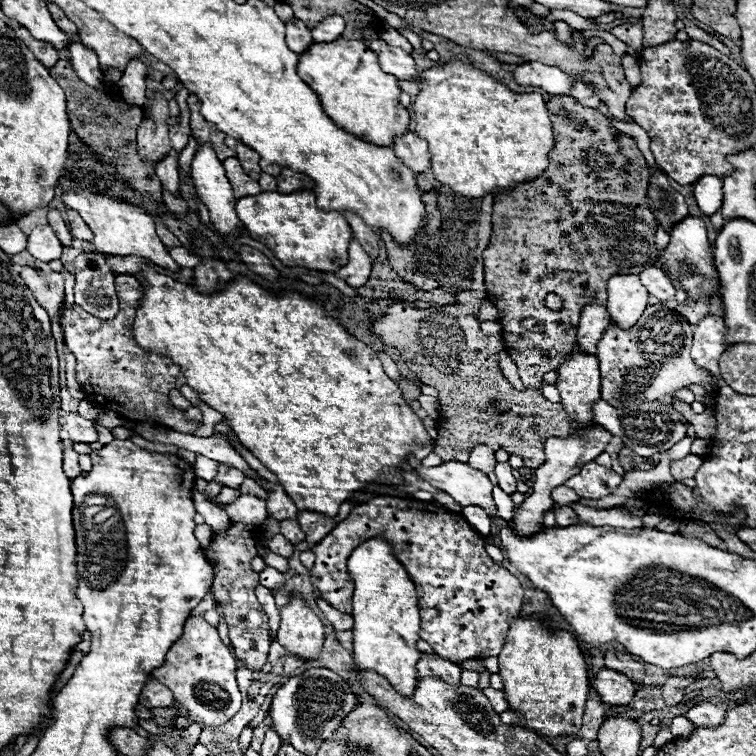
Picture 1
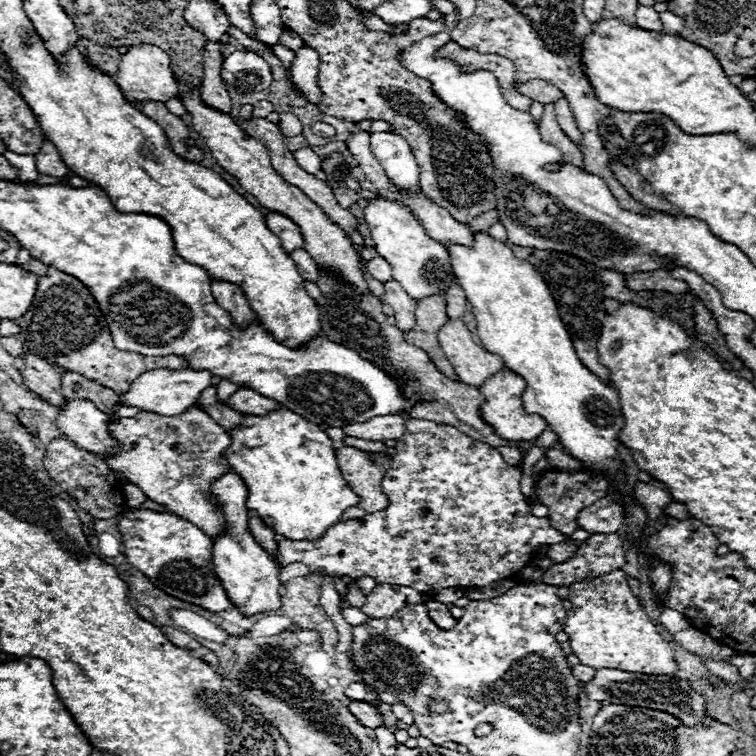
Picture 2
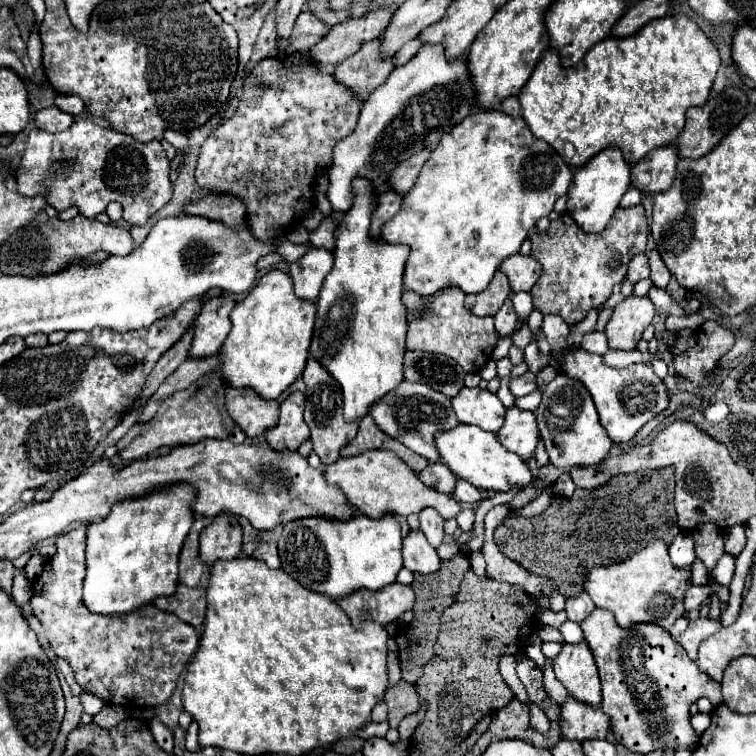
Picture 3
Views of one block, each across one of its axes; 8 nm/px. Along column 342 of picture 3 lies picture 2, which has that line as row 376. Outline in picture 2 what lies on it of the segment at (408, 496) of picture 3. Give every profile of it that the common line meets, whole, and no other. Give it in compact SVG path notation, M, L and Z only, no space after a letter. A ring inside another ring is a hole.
M450 320L438 332L438 342L464 384L480 388L490 376L504 370L502 358L478 346L462 320Z

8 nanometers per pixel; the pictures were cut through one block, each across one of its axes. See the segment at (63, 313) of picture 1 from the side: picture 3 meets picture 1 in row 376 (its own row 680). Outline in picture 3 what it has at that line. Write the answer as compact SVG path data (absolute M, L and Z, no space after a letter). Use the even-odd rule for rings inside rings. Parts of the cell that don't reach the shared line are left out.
M86 526L58 536L58 552L44 566L40 578L32 582L32 612L42 622L50 646L66 658L84 692L96 694L106 704L160 706L166 702L182 668L198 648L198 632L180 622L174 614L158 610L154 604L124 616L92 614L80 598L84 580L84 534Z

